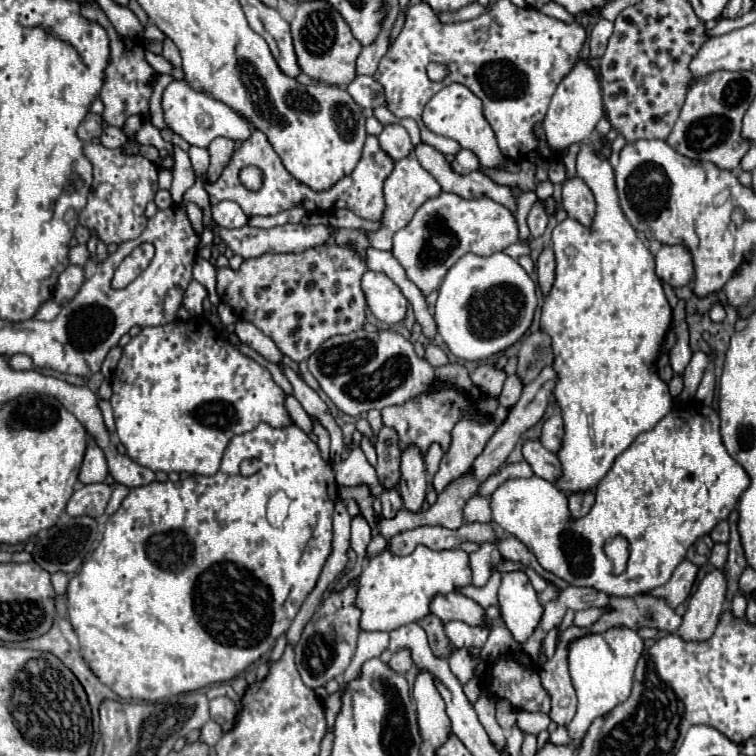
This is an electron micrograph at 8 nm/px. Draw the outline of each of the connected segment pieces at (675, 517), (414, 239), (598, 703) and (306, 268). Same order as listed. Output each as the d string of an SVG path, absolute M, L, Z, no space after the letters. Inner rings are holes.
M696 405L696 409L672 409L654 429L650 429L650 431L646 431L646 433L640 433L640 435L634 439L634 443L632 443L624 453L620 453L620 455L616 457L612 469L610 469L610 471L606 473L606 477L598 483L598 487L596 487L596 503L594 503L594 507L590 509L590 513L588 513L586 517L582 517L582 519L570 519L566 493L560 491L554 483L544 481L542 477L536 477L536 475L530 477L530 479L508 479L508 481L504 481L504 483L490 495L492 521L494 521L498 527L502 527L506 533L518 537L518 539L536 555L538 563L540 563L546 571L558 575L560 579L568 581L570 585L594 587L594 589L604 591L604 593L614 595L614 597L634 597L634 595L648 593L648 591L652 591L654 587L664 585L664 583L670 579L670 575L674 573L674 569L684 561L688 547L690 547L698 537L708 535L708 533L714 529L714 525L716 525L718 521L728 519L728 515L730 515L730 511L736 507L740 495L742 495L742 493L748 489L748 485L750 485L748 473L742 469L742 465L738 465L738 463L728 455L728 451L726 451L726 447L724 447L724 443L722 443L722 437L720 437L720 417L718 417L718 413L716 413L712 407L706 407L706 405ZM616 535L626 537L628 543L630 543L628 569L626 569L622 575L614 575L614 573L612 573L610 559L608 559L606 553L604 553L604 543L606 543L608 539L616 537Z
M442 191L438 197L426 201L410 219L410 223L394 233L392 255L400 261L406 277L422 291L430 295L436 291L448 273L448 269L466 253L490 255L504 251L508 245L518 241L518 223L510 209L492 201L490 197L462 199L456 193Z
M614 627L606 633L590 633L568 643L568 667L572 685L578 695L578 709L566 729L570 735L570 743L574 743L576 749L582 745L582 739L596 717L610 713L616 705L630 697L634 667L642 651L642 637L638 635L638 631L628 627Z
M320 245L304 253L266 253L262 257L244 261L238 271L232 271L230 267L218 269L216 289L220 299L234 309L238 319L254 323L262 333L266 333L276 343L276 347L284 355L300 363L308 359L326 339L362 329L366 321L366 297L360 289L360 277L364 275L364 271L364 259L358 257L350 247Z

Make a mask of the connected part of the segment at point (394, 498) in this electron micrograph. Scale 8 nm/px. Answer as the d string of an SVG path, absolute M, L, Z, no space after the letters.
M398 487L384 489L380 493L380 501L382 501L382 517L394 517L396 511L402 509L402 499L398 493Z

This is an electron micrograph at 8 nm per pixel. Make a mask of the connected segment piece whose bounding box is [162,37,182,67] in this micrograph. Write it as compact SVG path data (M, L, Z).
M166 37L164 39L164 51L162 51L162 57L166 59L166 61L170 61L172 63L172 67L180 67L180 53L178 53L178 47Z

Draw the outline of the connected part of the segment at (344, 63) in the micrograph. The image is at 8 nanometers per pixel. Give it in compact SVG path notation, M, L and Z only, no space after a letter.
M302 1L298 3L290 27L302 73L328 85L348 85L356 77L356 57L360 55L362 45L336 9L324 1Z

